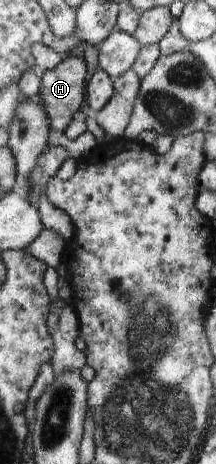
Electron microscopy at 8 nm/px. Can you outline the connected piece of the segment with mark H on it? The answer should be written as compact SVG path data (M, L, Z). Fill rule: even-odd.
M70 57L58 63L53 69L48 68L40 74L40 90L38 100L45 109L47 121L51 129L64 133L72 122L74 113L80 110L84 100L84 80L86 80L86 65L83 58Z

